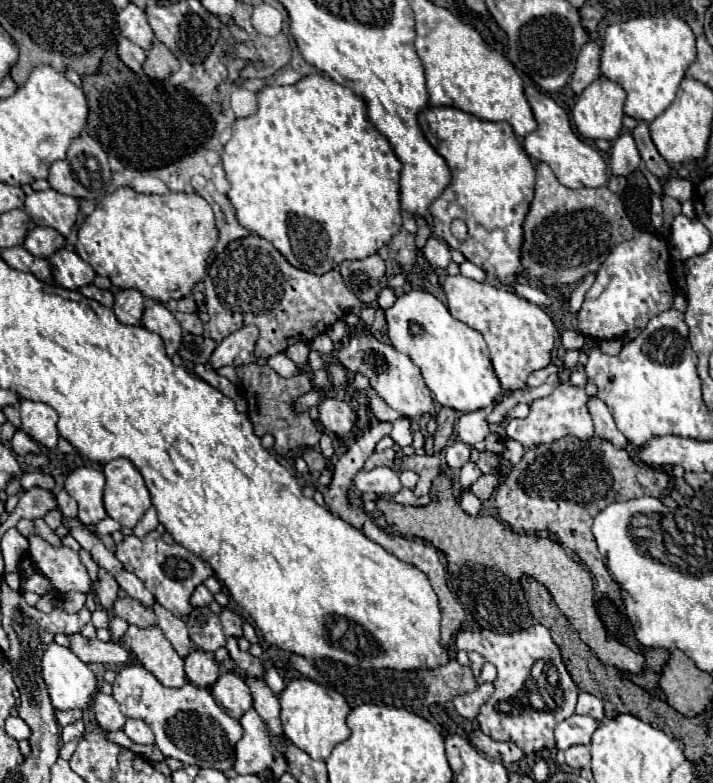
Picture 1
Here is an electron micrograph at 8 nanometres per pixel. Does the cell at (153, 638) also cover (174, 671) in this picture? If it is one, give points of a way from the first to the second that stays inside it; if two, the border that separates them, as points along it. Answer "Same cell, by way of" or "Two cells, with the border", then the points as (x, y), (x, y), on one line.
Same cell, by way of (158, 655)

